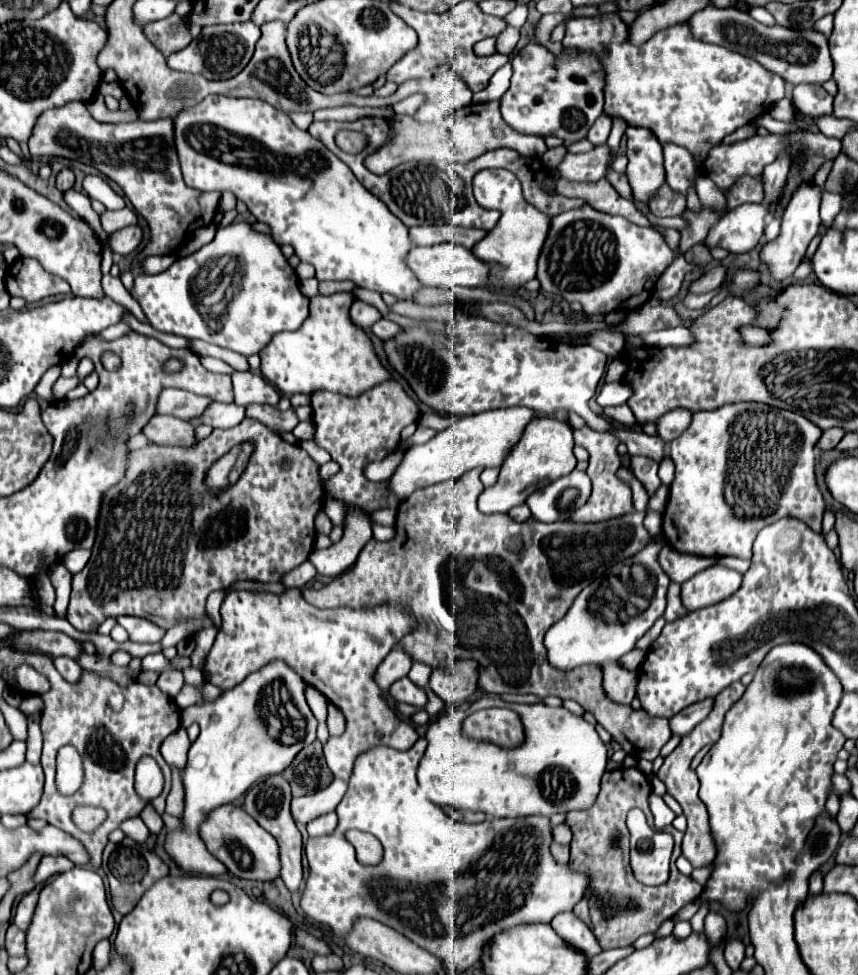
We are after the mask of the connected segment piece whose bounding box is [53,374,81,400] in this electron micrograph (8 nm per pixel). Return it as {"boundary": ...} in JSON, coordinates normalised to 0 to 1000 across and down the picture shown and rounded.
{"boundary":[[[87,384],[85,388],[69,388],[66,392],[64,392],[64,396],[62,396],[62,404],[64,404],[64,410],[69,410],[69,408],[73,408],[83,398],[87,398],[87,396],[92,396],[92,392],[94,392],[94,388]]]}

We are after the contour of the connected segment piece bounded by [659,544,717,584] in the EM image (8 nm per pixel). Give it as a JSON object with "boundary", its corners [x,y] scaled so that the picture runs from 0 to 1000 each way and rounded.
{"boundary":[[[777,558],[768,566],[770,583],[775,585],[775,589],[780,593],[784,593],[784,597],[791,597],[791,599],[803,595],[812,587],[831,581],[833,576],[836,576],[833,572],[817,572],[817,570],[808,570],[808,568],[789,568],[789,564],[784,564]]]}

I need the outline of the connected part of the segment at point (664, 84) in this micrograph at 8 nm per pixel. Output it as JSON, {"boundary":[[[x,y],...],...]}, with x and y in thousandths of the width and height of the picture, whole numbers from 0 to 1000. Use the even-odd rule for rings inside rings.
{"boundary":[[[721,14],[670,18],[659,25],[656,47],[696,55],[705,82],[705,115],[710,119],[721,119],[733,129],[756,131],[770,146],[784,146],[801,152],[810,160],[812,170],[817,170],[826,152],[836,150],[843,139],[878,125],[889,115],[894,115],[896,109],[901,109],[915,98],[915,84],[906,76],[899,76],[878,59],[808,39],[808,35],[803,33],[803,23],[775,29],[747,47],[738,47],[733,43],[731,31],[733,25],[728,25]]]}

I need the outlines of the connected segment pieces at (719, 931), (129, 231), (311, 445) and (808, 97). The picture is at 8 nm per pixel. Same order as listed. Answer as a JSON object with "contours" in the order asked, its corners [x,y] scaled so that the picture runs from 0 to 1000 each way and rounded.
{"contours":[[[[826,935],[822,942],[822,958],[826,962],[826,966],[833,970],[840,966],[840,962],[845,960],[845,942],[838,935]]],[[[148,232],[134,240],[127,242],[129,246],[129,252],[132,252],[132,258],[141,261],[141,263],[148,263],[153,261],[155,256],[160,256],[160,252],[164,250],[167,246],[167,236],[162,232]]],[[[365,451],[351,453],[351,459],[355,459],[360,464],[360,468],[365,470],[365,474],[369,474],[369,478],[376,478],[376,476],[381,476],[386,472],[386,468],[376,459],[372,459]]],[[[934,86],[924,90],[924,107],[943,119],[957,119],[971,115],[971,98],[959,88]]]]}

